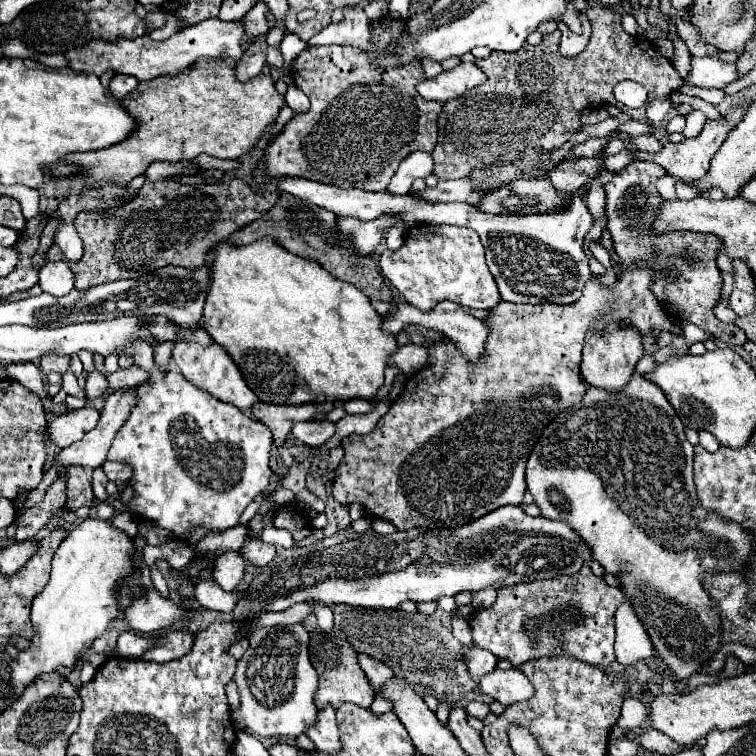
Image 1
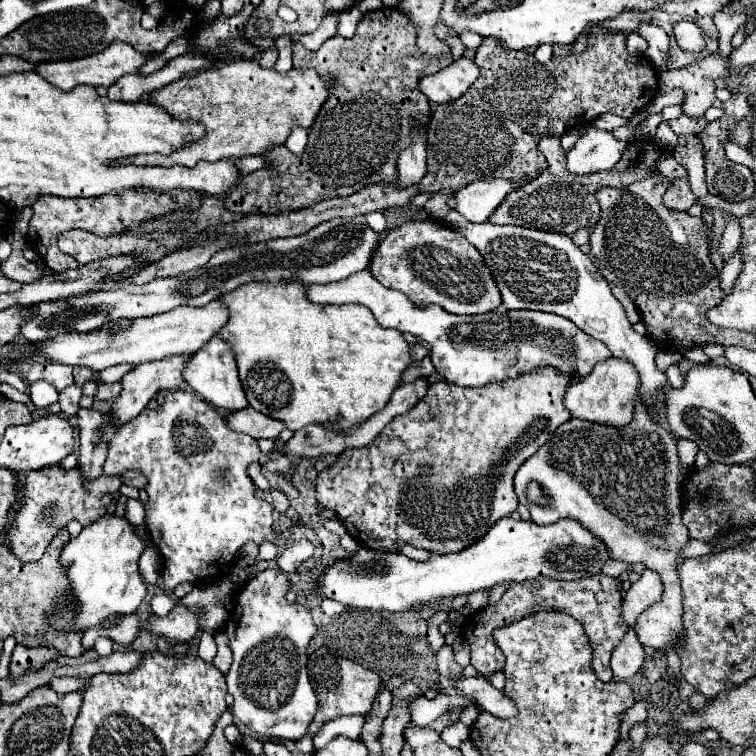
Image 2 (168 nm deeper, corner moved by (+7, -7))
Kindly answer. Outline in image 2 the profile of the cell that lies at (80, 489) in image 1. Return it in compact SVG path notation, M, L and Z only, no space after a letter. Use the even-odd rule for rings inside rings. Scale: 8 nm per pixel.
M60 464L53 467L43 467L37 471L29 471L25 475L23 487L21 487L21 499L19 499L19 511L15 519L7 527L7 541L5 545L15 553L15 557L23 563L39 561L53 537L67 527L71 519L77 519L83 527L97 521L97 517L103 517L107 513L105 505L101 503L101 497L107 493L117 493L121 487L121 475L110 477L101 475L99 479L87 481L79 467L64 469Z

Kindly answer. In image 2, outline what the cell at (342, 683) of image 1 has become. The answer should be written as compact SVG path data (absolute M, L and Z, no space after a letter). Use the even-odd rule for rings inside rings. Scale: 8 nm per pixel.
M327 647L317 649L315 653L309 655L307 661L307 669L309 669L309 679L311 685L315 689L317 695L317 715L309 727L309 735L313 737L327 721L341 717L341 715L367 715L371 711L371 705L377 697L377 693L383 689L383 681L375 671L369 671L357 663L353 663L351 659L345 659L333 651L329 651Z

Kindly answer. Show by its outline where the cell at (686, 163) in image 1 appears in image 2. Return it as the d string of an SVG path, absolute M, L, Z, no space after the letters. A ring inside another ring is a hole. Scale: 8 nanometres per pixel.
M687 179L671 181L667 193L663 195L663 203L671 211L687 211L695 201L697 199L695 199L695 195L689 189L689 181Z

